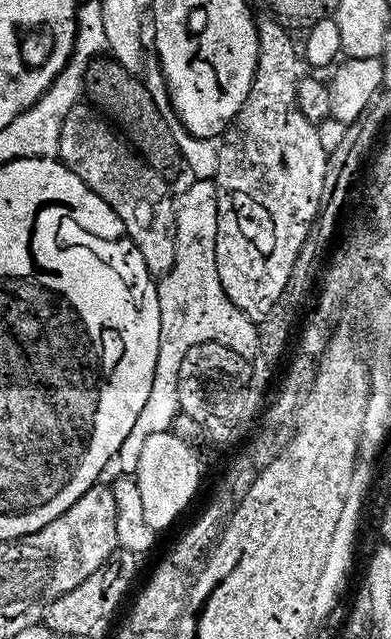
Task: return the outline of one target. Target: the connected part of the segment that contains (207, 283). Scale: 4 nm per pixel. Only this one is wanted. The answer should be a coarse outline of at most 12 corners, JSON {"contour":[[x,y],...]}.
{"contour":[[219,187],[177,195],[177,261],[158,284],[153,393],[117,459],[180,418],[181,365],[202,343],[259,356],[259,328],[217,269]]}

